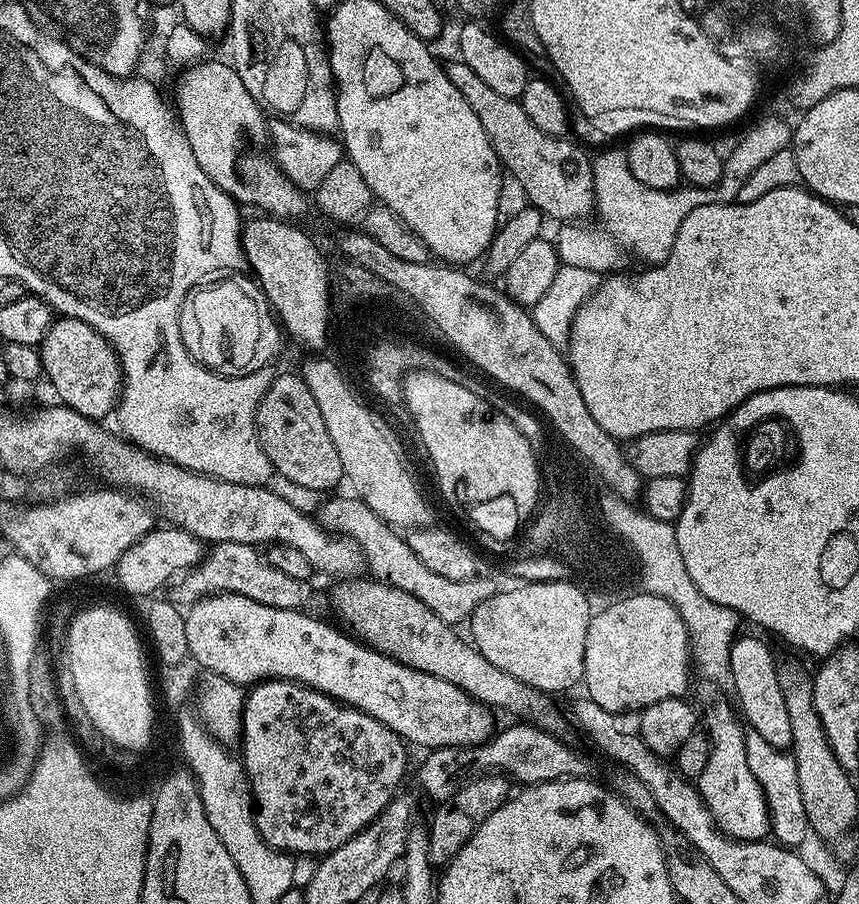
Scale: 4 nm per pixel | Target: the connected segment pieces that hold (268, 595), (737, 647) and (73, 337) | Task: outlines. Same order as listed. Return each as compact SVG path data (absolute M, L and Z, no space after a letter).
M222 542L211 545L204 559L171 585L170 599L177 606L191 606L205 596L233 592L242 598L254 598L254 602L262 602L262 606L274 606L282 610L308 610L316 600L312 586L312 580L289 578L287 574L282 574L282 570L270 566L267 555L259 547L242 542Z
M743 636L736 638L730 650L730 668L733 670L736 683L734 696L735 699L740 699L739 711L747 727L755 735L766 738L766 742L770 742L776 748L791 749L792 735L784 697L785 685L782 683L781 673L780 676L776 673L776 660L764 641L754 636Z
M60 316L53 319L50 330L44 335L44 341L38 345L44 376L52 383L56 391L55 399L66 408L73 408L78 414L97 422L103 421L103 416L108 416L117 411L120 402L120 390L124 387L124 372L120 368L120 359L112 349L112 344L105 336L98 334L94 326L82 322L73 316Z

